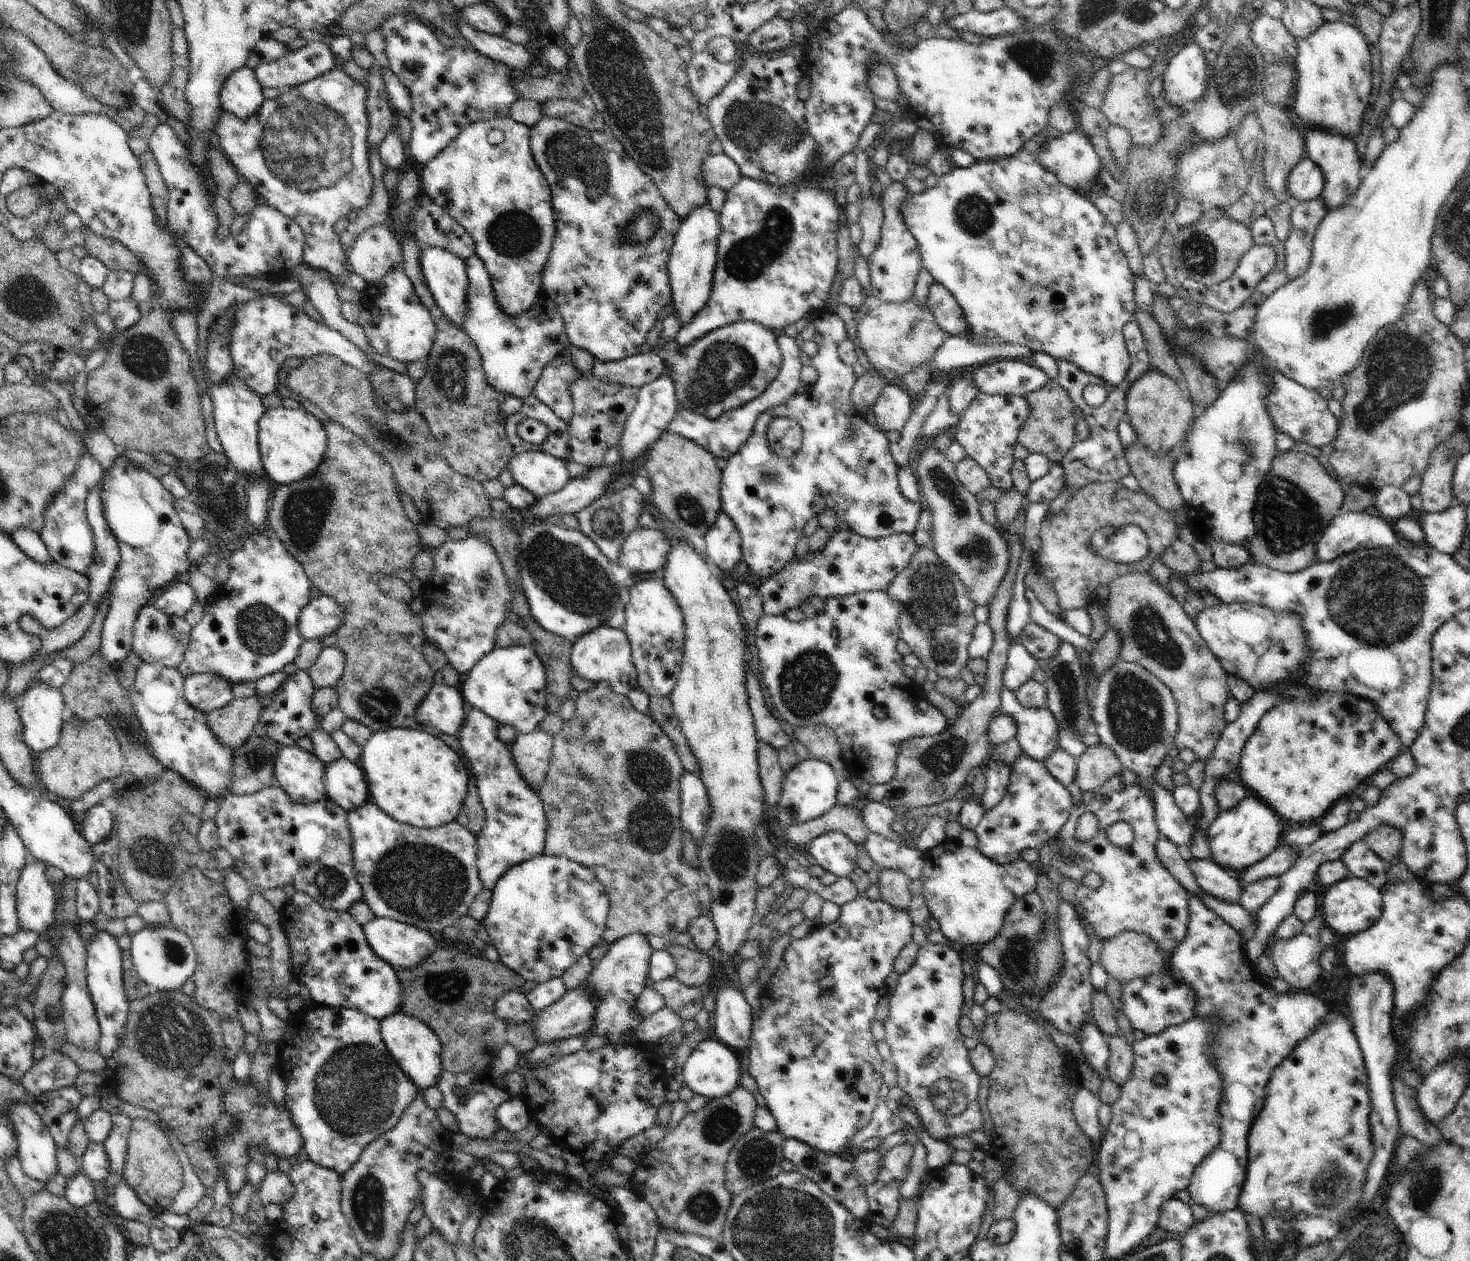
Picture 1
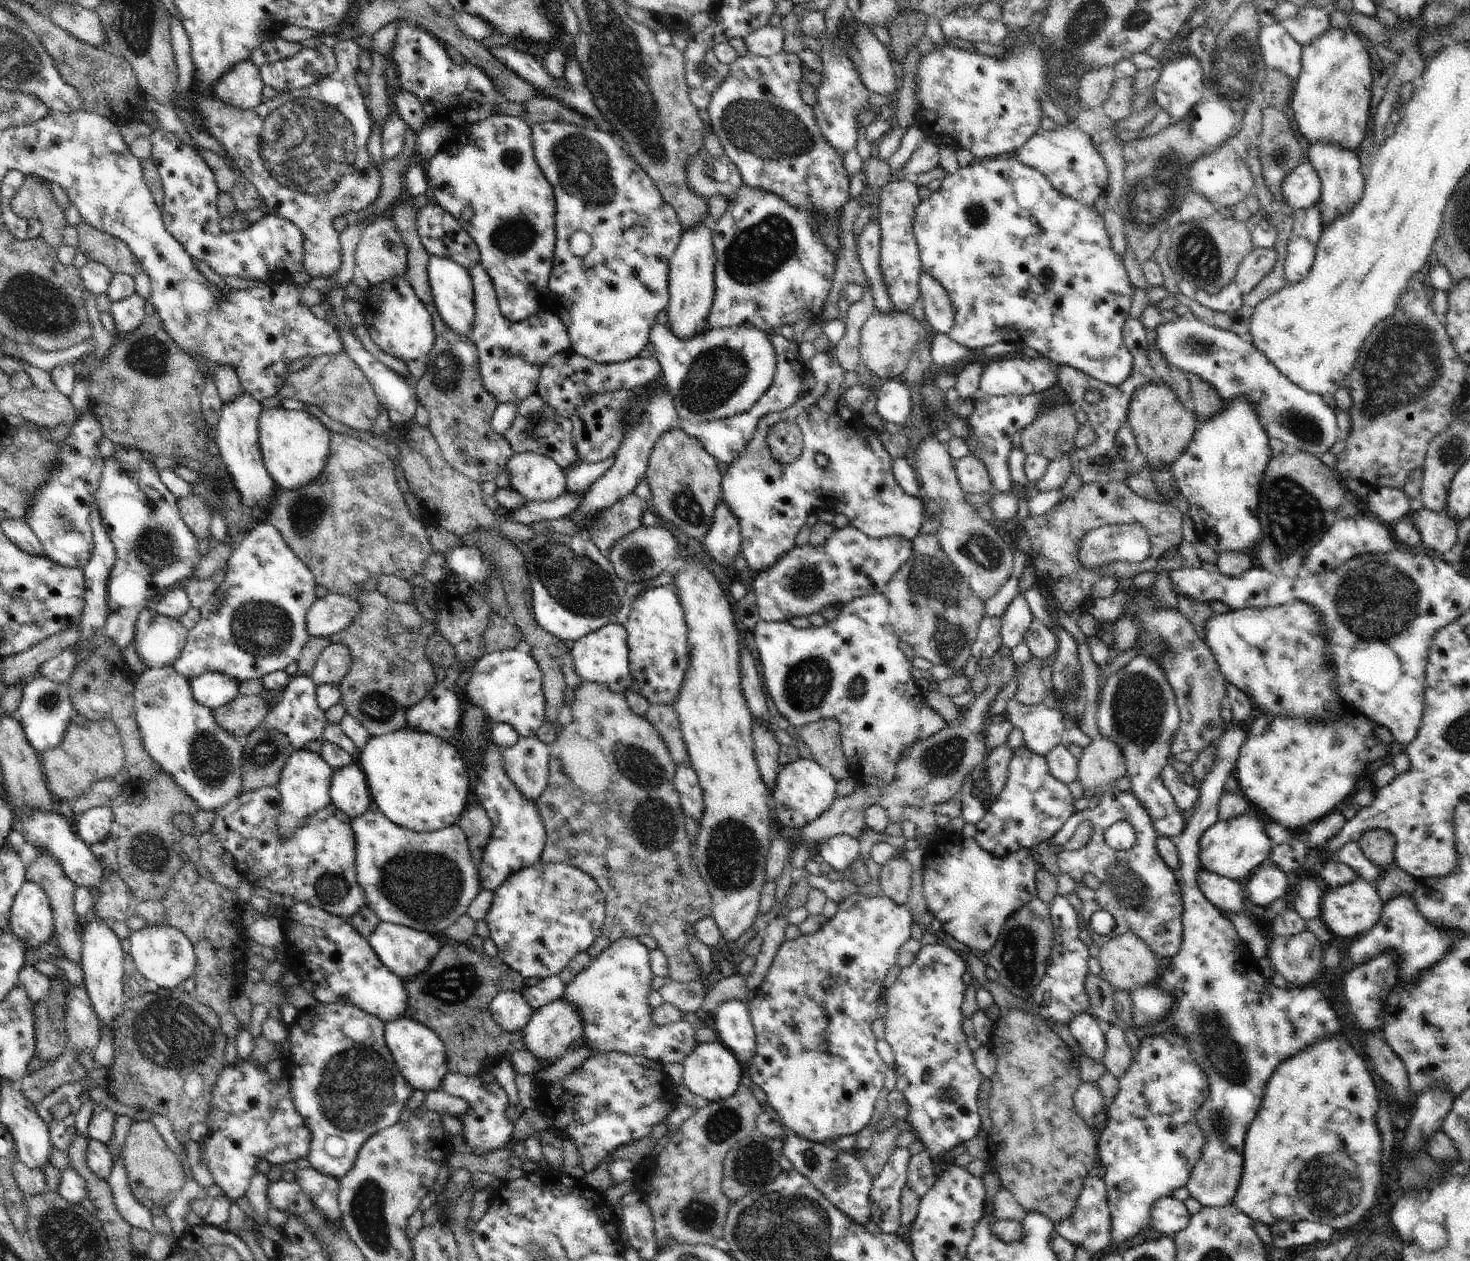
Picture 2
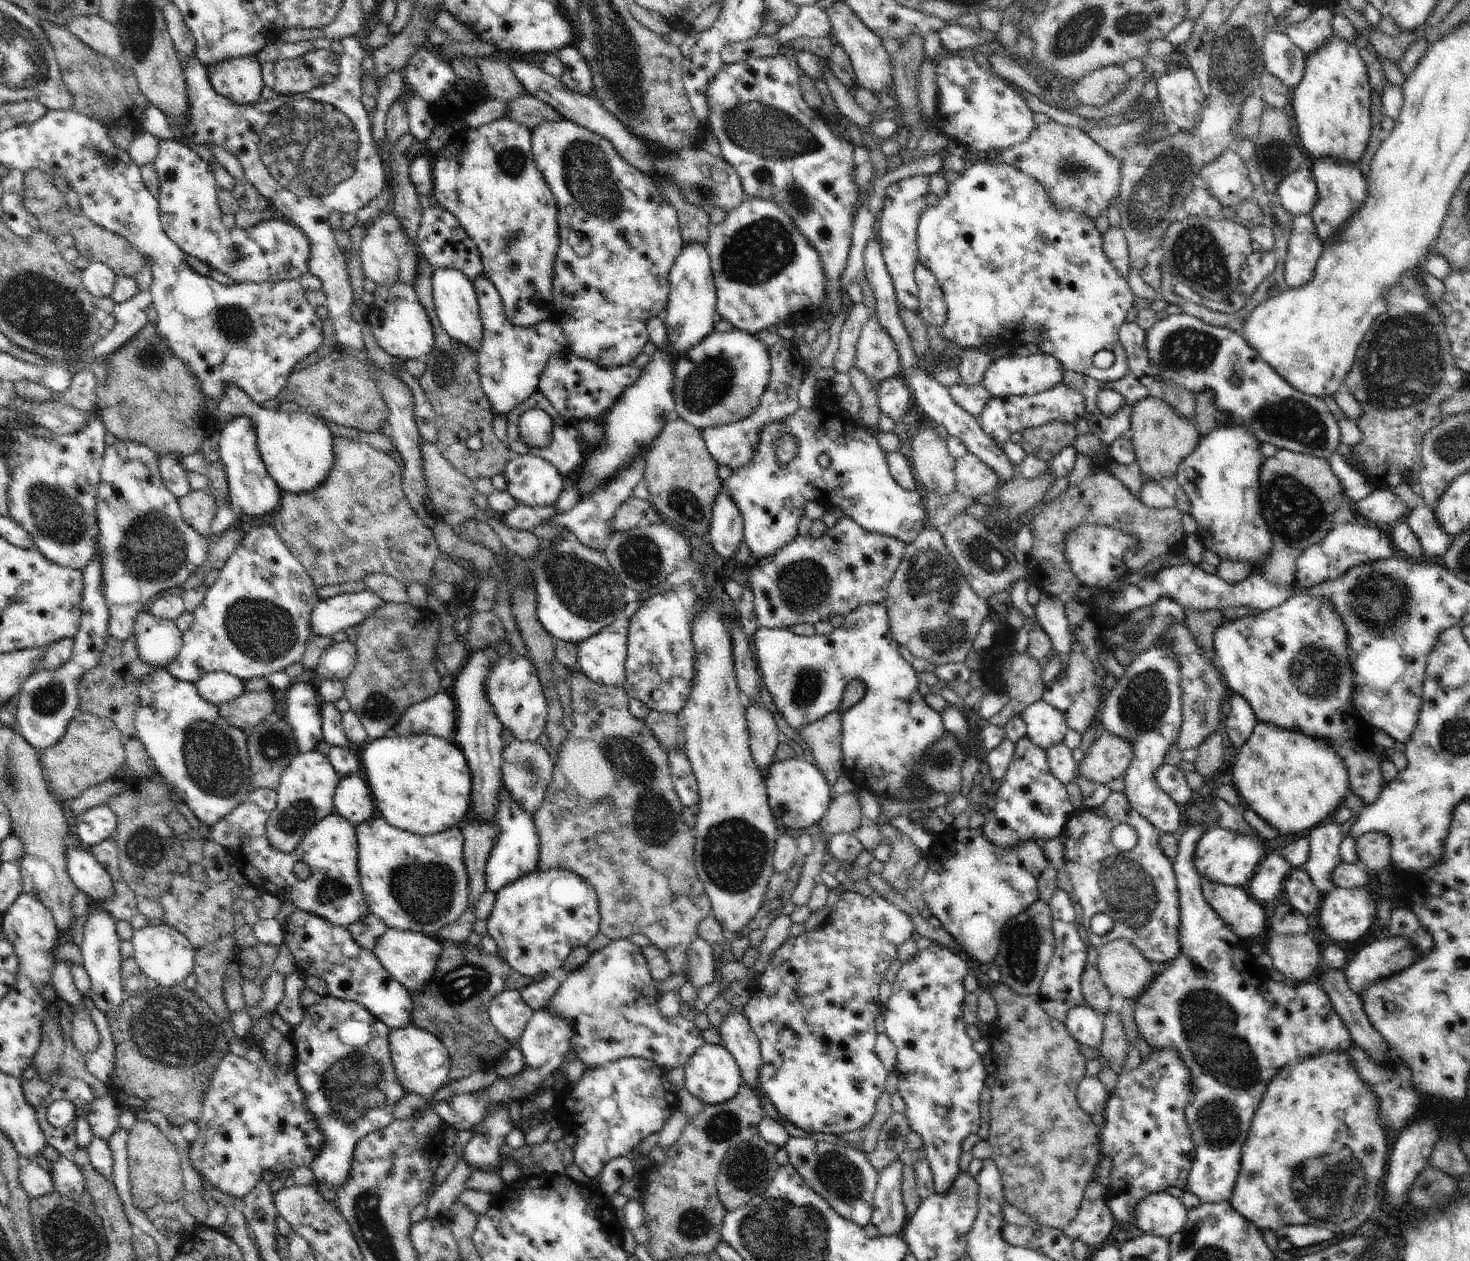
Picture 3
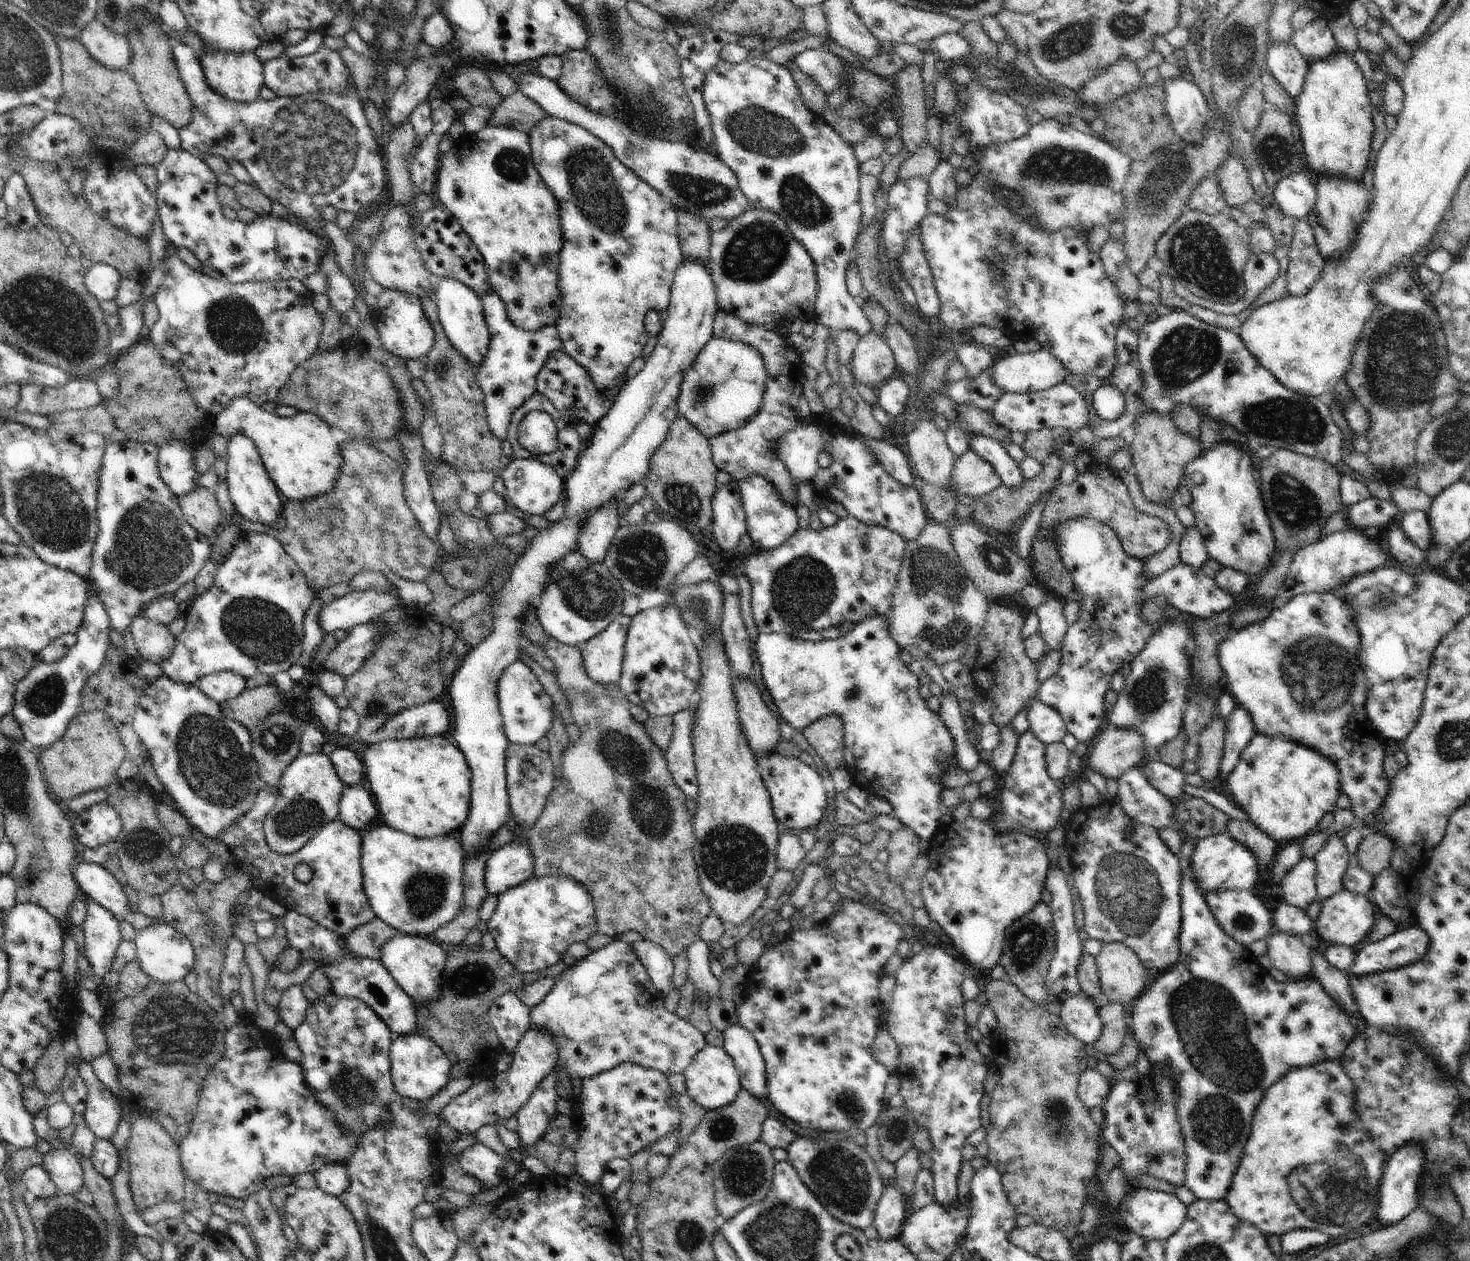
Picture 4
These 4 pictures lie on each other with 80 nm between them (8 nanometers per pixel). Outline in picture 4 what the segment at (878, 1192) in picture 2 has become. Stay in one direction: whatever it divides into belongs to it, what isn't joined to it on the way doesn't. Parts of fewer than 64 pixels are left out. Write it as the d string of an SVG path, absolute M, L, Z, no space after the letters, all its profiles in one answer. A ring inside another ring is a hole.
M886 1183L885 1189L876 1207L873 1225L878 1232L879 1241L893 1241L898 1238L906 1208L902 1202L902 1192L899 1186L892 1187Z

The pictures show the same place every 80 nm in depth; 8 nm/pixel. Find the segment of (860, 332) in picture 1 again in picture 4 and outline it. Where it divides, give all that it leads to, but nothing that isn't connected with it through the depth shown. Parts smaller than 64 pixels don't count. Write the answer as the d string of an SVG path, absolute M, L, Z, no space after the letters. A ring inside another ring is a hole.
M873 330L860 338L849 367L853 378L858 384L880 387L898 373L894 353L886 338L880 338Z

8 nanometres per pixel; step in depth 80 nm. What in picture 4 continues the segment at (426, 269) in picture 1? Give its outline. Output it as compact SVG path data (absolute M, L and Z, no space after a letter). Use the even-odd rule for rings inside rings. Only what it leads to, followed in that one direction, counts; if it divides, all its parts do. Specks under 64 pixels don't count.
M443 278L436 285L432 299L448 340L459 355L462 355L475 369L479 370L490 350L491 339L481 298L463 282Z

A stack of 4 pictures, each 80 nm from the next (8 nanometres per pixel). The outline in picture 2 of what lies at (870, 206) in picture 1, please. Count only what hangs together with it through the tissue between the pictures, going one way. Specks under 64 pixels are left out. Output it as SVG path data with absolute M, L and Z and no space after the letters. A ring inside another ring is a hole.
M876 215L863 228L859 238L858 260L871 286L876 313L890 315L895 308L880 264L881 230Z

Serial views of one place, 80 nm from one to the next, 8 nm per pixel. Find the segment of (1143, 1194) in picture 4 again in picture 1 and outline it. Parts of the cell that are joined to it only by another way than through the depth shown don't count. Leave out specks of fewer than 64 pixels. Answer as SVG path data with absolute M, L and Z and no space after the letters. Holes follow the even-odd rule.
M1172 1197L1160 1209L1157 1226L1166 1232L1181 1236L1189 1229L1189 1226L1194 1224L1194 1221L1190 1203L1186 1204L1182 1200Z

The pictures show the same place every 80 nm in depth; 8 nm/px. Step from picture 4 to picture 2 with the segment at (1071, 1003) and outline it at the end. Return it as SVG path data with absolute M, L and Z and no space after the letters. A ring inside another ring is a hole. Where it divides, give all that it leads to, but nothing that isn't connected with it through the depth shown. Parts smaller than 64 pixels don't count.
M1086 1010L1075 1014L1067 1025L1086 1056L1101 1062L1107 1047L1104 1024Z

